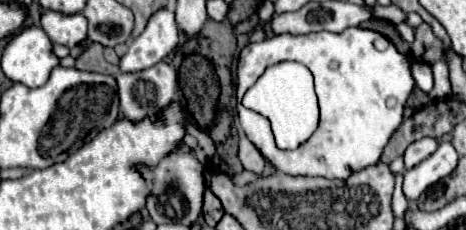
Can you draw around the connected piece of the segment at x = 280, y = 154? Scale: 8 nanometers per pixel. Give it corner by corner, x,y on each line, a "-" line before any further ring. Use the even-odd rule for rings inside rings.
345,28
341,34
333,34
333,32
325,32
325,30
311,32
305,36
281,34
281,36
265,38
263,42
247,44
243,48
243,52
239,56
236,77
237,117
247,138
259,148
259,152
277,170
291,174
291,176
323,176
323,178
345,180
345,178
349,178
351,172
379,162
379,156
381,156
385,144
389,142
391,134
399,128
399,124
403,120
403,108
405,108
405,102
407,102
409,94
413,92
413,88
415,88
415,80
411,74
411,58
407,54
401,54
391,40
383,38
375,30
-
285,60
301,62
311,70
311,74
315,76
315,94
319,98
319,108
321,108
321,120
319,120
317,130
313,132
313,136
307,142
303,142
295,150
279,150
273,142
273,132
271,132
269,120
242,105
243,94
257,82
257,78
265,72
265,68
285,62

